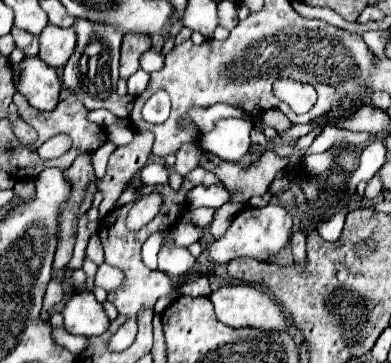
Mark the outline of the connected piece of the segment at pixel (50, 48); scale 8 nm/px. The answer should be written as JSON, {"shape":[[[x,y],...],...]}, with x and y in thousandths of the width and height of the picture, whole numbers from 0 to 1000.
{"shape":[[[125,66],[100,99],[100,121],[100,160],[130,187],[161,187],[192,138],[197,99],[187,77],[151,77]]]}

